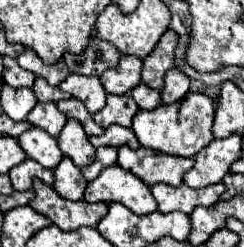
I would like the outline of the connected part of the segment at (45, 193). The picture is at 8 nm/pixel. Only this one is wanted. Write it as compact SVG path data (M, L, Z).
M33 179L35 197L29 203L31 209L51 219L59 229L73 231L77 227L89 225L97 227L97 223L105 217L105 203L87 203L87 201L67 201L59 197L53 187L41 183L41 179Z

